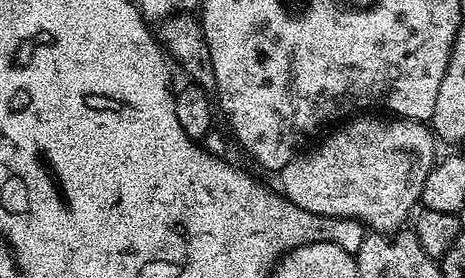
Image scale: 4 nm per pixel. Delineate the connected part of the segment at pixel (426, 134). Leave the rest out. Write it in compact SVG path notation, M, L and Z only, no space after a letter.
M361 115L356 119L346 120L344 124L337 127L342 127L342 129L334 128L332 132L328 134L330 137L327 138L326 141L318 140L316 144L312 146L312 148L310 148L308 151L298 153L296 157L291 159L291 163L287 163L287 167L283 167L281 170L279 170L279 177L281 177L281 186L279 186L279 189L288 204L298 205L300 209L306 213L318 213L324 217L349 217L353 221L361 222L362 225L368 227L374 233L384 233L386 235L392 235L398 232L398 230L404 226L401 224L403 224L405 220L405 224L410 220L411 214L418 208L421 200L423 182L425 182L427 179L427 175L430 173L430 171L432 171L435 164L435 158L438 156L436 149L438 146L435 144L435 134L428 124L420 121L407 121L404 119L389 119L393 121L384 121L384 119L381 117L373 116L381 115Z

